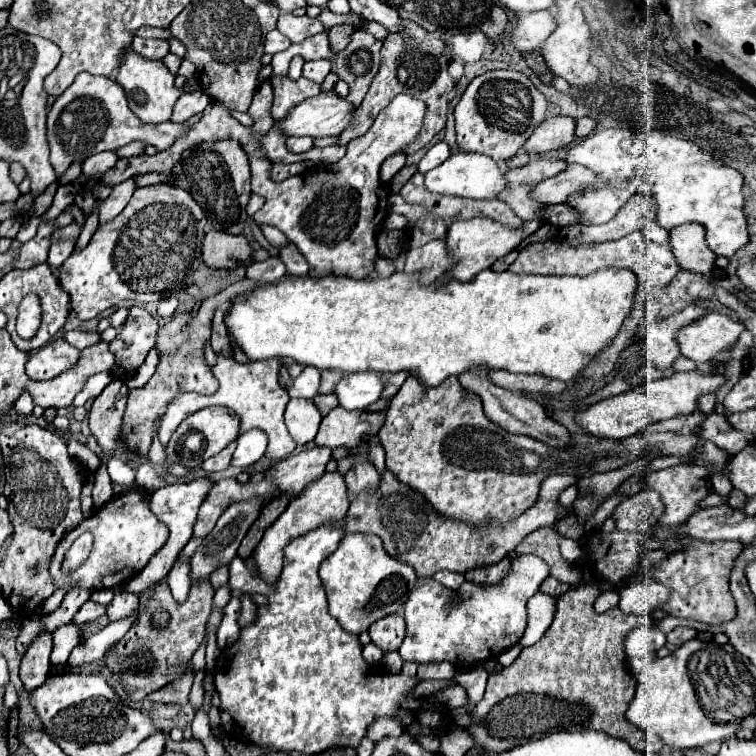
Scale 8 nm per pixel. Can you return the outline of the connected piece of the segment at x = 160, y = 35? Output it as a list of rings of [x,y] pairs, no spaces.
[[[140,27],[134,35],[148,37],[148,39],[170,39],[172,37],[168,29],[156,29],[156,27]]]

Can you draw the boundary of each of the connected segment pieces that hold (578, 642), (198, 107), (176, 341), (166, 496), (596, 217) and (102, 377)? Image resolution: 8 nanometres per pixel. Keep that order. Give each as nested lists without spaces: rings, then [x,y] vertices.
[[[592,583],[558,597],[556,617],[550,629],[544,633],[544,637],[530,647],[524,647],[518,659],[510,667],[504,667],[500,673],[490,675],[484,699],[472,709],[474,725],[470,725],[468,729],[468,733],[476,739],[480,747],[486,747],[492,753],[500,753],[530,743],[534,739],[544,739],[560,729],[572,729],[572,731],[594,729],[594,731],[604,731],[610,737],[624,739],[634,749],[644,751],[642,729],[630,725],[624,717],[624,711],[630,703],[628,693],[632,693],[634,697],[636,691],[636,679],[630,675],[626,667],[626,653],[622,649],[622,639],[630,629],[638,625],[638,617],[626,615],[618,607],[612,607],[602,615],[596,613],[592,603],[598,595],[600,591],[596,583]]]
[[[196,91],[196,93],[182,93],[174,105],[172,117],[170,121],[174,123],[184,123],[186,119],[190,119],[196,113],[202,113],[204,107],[210,103],[210,99],[206,97],[206,93]]]
[[[242,279],[236,281],[234,285],[230,285],[228,289],[224,289],[222,293],[214,295],[212,299],[202,301],[202,305],[198,307],[196,313],[176,313],[158,333],[156,339],[156,349],[158,349],[158,365],[156,365],[156,373],[150,377],[150,381],[140,387],[140,389],[132,389],[128,395],[128,405],[126,405],[126,413],[122,419],[122,431],[120,431],[120,443],[126,451],[136,453],[138,457],[146,457],[152,445],[152,439],[156,435],[154,425],[162,419],[162,415],[166,413],[166,407],[170,405],[170,401],[184,391],[196,391],[202,395],[212,395],[218,389],[218,381],[214,377],[214,373],[210,371],[206,359],[204,359],[204,347],[210,341],[212,335],[212,325],[210,325],[210,317],[214,317],[214,311],[220,305],[226,305],[226,301],[240,297],[242,293],[248,293],[256,287],[258,283],[250,281],[250,279]]]
[[[192,479],[192,481],[186,481],[186,483],[166,485],[166,487],[160,487],[160,489],[150,491],[150,495],[148,495],[148,507],[150,507],[150,511],[152,511],[160,521],[164,521],[164,523],[168,525],[170,537],[168,537],[166,545],[162,547],[162,551],[152,557],[150,565],[146,565],[146,569],[144,569],[142,573],[138,573],[138,577],[134,577],[134,579],[130,579],[130,581],[126,583],[126,589],[130,589],[132,593],[140,595],[144,589],[148,589],[150,585],[162,581],[162,579],[168,575],[168,571],[170,571],[170,567],[174,565],[178,553],[182,551],[182,547],[184,547],[184,545],[190,541],[190,537],[192,537],[194,517],[196,517],[196,513],[198,513],[198,507],[202,505],[206,493],[210,491],[210,487],[212,487],[212,483],[210,483],[208,479]]]
[[[606,129],[588,135],[582,143],[572,147],[566,153],[566,163],[584,165],[606,183],[606,187],[576,193],[566,201],[578,211],[580,225],[608,223],[626,205],[628,197],[648,191],[658,203],[658,223],[666,231],[686,221],[702,221],[702,225],[706,225],[710,249],[722,257],[732,257],[748,243],[742,197],[744,177],[690,141],[658,129],[638,133],[628,129]]]
[[[98,373],[98,375],[92,375],[92,377],[84,383],[82,391],[76,395],[74,405],[80,407],[80,405],[84,405],[88,399],[96,399],[112,379],[114,379],[112,373]]]

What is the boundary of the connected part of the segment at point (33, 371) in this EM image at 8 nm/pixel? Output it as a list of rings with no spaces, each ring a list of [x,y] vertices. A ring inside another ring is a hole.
[[[58,337],[58,339],[52,339],[50,343],[46,343],[44,347],[40,347],[40,351],[36,351],[28,359],[26,373],[30,379],[36,379],[36,381],[52,379],[52,377],[64,373],[66,369],[70,369],[70,365],[74,365],[74,361],[78,361],[78,357],[80,357],[80,351]]]

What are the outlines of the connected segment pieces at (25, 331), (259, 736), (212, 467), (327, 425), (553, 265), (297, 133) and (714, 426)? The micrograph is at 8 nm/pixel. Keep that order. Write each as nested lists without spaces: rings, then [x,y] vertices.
[[[28,293],[22,303],[18,305],[18,319],[16,319],[16,333],[22,339],[32,339],[40,327],[40,299],[36,293]]]
[[[338,521],[338,523],[328,523],[328,525],[324,525],[324,527],[318,527],[318,529],[310,531],[310,533],[306,533],[306,535],[300,535],[298,539],[292,539],[292,541],[288,543],[288,547],[284,549],[284,571],[282,571],[278,583],[272,585],[272,587],[268,587],[262,579],[254,577],[254,575],[250,573],[248,565],[246,565],[240,557],[234,557],[234,561],[230,563],[230,581],[228,581],[230,587],[236,587],[236,589],[242,589],[242,591],[250,591],[250,593],[262,593],[262,595],[266,595],[268,601],[270,601],[266,607],[258,607],[258,619],[256,619],[250,627],[244,627],[244,629],[240,631],[240,639],[238,639],[230,649],[224,651],[224,655],[222,655],[222,657],[218,659],[218,663],[216,663],[216,673],[214,673],[214,675],[216,675],[216,677],[214,677],[214,687],[216,687],[218,695],[220,695],[220,717],[222,717],[222,727],[230,727],[230,725],[232,725],[234,731],[236,731],[236,727],[238,727],[240,733],[242,733],[246,739],[250,739],[254,745],[260,745],[260,747],[274,747],[274,749],[280,749],[280,751],[287,753],[296,751],[296,753],[304,753],[304,755],[318,755],[318,753],[322,753],[322,751],[326,751],[326,749],[330,749],[330,747],[358,747],[360,741],[364,739],[364,735],[366,735],[370,723],[372,723],[374,719],[378,719],[378,717],[396,717],[396,719],[400,721],[402,729],[404,729],[408,735],[412,735],[412,737],[416,737],[416,735],[420,735],[420,737],[424,737],[424,735],[440,735],[440,729],[442,729],[442,707],[440,707],[434,699],[424,699],[424,703],[422,703],[420,699],[414,697],[414,687],[420,683],[420,679],[418,679],[418,677],[406,677],[406,675],[402,675],[402,673],[400,673],[400,675],[390,675],[390,673],[370,671],[368,663],[366,663],[364,657],[362,657],[362,645],[360,645],[358,635],[346,633],[346,631],[340,627],[340,623],[328,613],[328,601],[326,601],[326,593],[324,593],[322,581],[320,581],[320,577],[318,577],[318,569],[320,569],[320,563],[322,563],[328,555],[332,555],[332,553],[336,551],[336,547],[338,547],[338,543],[342,541],[344,533],[346,533],[346,531],[344,531],[344,521]]]
[[[236,441],[228,443],[218,455],[206,459],[206,461],[202,463],[202,469],[204,469],[206,473],[212,473],[212,471],[224,471],[224,469],[230,465],[230,459],[232,459],[234,449],[236,449]]]
[[[332,409],[320,423],[320,431],[314,443],[322,443],[324,447],[356,447],[366,441],[370,435],[378,433],[382,427],[386,413],[370,413],[362,409]]]
[[[634,231],[616,241],[604,241],[604,243],[596,243],[596,245],[578,245],[578,247],[572,247],[568,241],[562,241],[558,237],[552,237],[546,243],[530,243],[526,249],[520,251],[520,255],[512,263],[510,271],[514,271],[514,273],[586,275],[586,273],[594,273],[596,269],[606,269],[606,267],[632,269],[632,273],[636,275],[636,281],[638,281],[638,287],[636,287],[638,301],[644,301],[646,289],[650,289],[654,285],[666,285],[666,281],[670,281],[670,277],[674,277],[674,273],[678,273],[678,263],[674,261],[674,255],[670,253],[670,249],[666,245],[656,245],[656,243],[644,239],[640,231]]]
[[[328,91],[292,107],[278,129],[284,137],[336,137],[348,127],[352,117],[350,103],[340,99],[334,91]]]
[[[718,413],[706,415],[706,419],[698,427],[698,437],[716,443],[720,449],[724,449],[730,455],[738,453],[740,449],[744,449],[748,443],[754,441],[752,433],[736,431],[734,427],[728,425],[726,417],[718,415]]]

